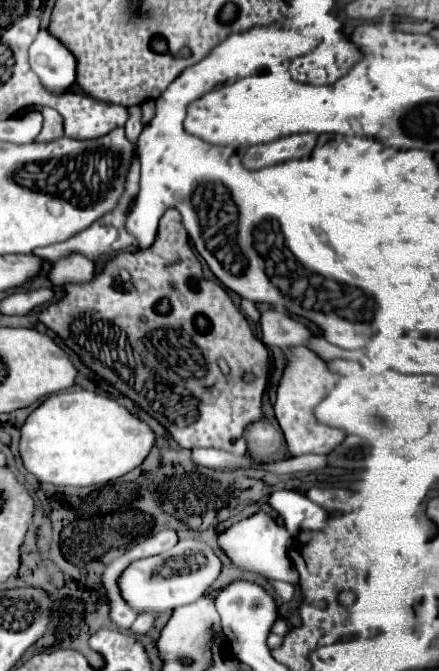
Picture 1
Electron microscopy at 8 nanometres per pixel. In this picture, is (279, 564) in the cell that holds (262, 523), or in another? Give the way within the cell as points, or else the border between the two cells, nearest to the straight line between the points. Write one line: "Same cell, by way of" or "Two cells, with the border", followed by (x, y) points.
Same cell, by way of (256, 542)

